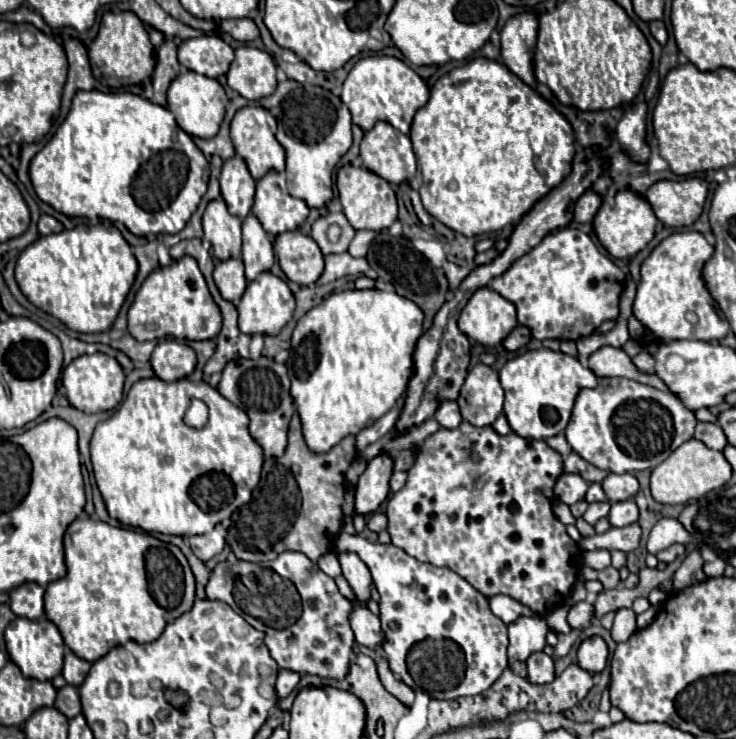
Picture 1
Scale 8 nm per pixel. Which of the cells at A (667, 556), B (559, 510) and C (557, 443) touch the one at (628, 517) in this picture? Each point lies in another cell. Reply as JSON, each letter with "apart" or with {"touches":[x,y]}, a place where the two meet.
{"A":"apart","B":"apart","C":"apart"}

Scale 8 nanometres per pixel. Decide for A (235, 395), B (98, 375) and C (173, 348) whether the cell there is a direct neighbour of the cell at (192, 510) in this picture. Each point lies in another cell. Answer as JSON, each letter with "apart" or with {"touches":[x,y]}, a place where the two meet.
{"A":{"touches":[248,419]},"B":{"touches":[118,404]},"C":{"touches":[171,381]}}

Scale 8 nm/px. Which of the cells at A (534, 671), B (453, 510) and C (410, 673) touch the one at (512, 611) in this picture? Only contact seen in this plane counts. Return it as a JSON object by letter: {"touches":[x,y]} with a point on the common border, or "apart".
{"A":"apart","B":{"touches":[514,599]},"C":{"touches":[495,613]}}

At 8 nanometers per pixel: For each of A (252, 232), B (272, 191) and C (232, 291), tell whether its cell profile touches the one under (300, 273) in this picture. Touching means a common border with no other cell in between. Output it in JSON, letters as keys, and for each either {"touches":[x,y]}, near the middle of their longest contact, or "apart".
{"A":{"touches":[273,247]},"B":{"touches":[286,230]},"C":"apart"}

